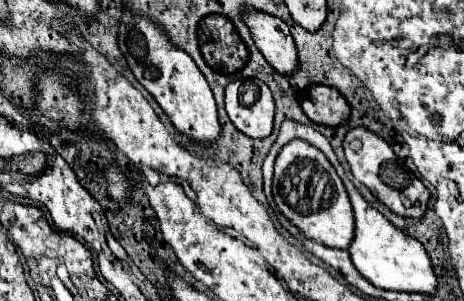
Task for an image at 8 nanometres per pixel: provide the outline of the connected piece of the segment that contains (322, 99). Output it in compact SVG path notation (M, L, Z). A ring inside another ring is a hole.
M312 85L300 93L300 105L304 113L318 125L336 127L346 121L350 115L350 107L346 99L334 89L326 85Z

